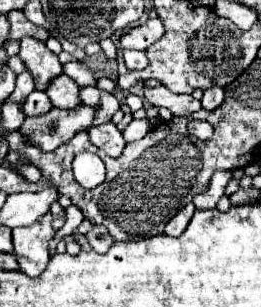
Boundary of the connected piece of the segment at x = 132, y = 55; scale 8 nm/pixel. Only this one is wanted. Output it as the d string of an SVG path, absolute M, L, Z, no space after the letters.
M123 51L123 61L127 65L127 69L145 69L147 67L147 57L145 57L145 52L143 51Z

